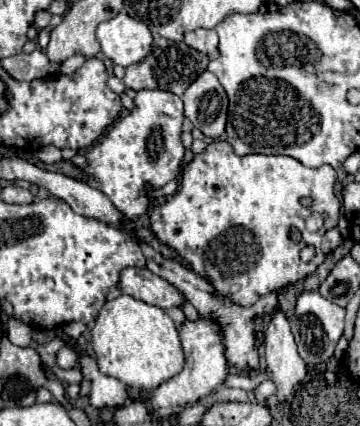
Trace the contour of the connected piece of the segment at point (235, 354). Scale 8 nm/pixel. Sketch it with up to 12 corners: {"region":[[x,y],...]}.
{"region":[[140,241],[146,267],[178,287],[204,319],[220,325],[228,361],[256,369],[254,317],[278,307],[278,293],[252,307]]}

